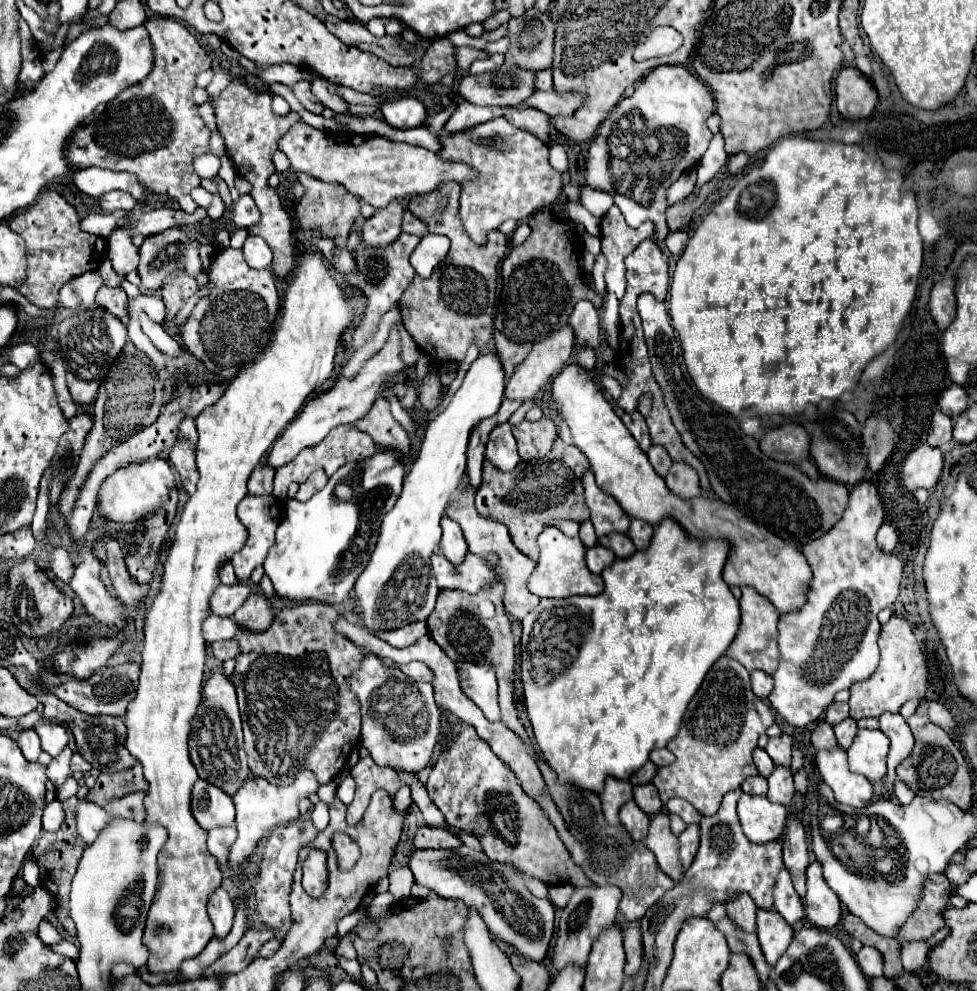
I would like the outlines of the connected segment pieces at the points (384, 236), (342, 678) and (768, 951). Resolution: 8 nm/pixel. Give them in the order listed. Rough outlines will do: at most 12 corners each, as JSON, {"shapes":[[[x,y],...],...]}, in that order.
{"shapes":[[[391,200],[363,224],[367,246],[381,248],[401,234],[403,206]],[[333,606],[237,632],[253,776],[333,780],[357,746],[363,652]],[[757,910],[757,936],[773,966],[793,928],[775,910]]]}

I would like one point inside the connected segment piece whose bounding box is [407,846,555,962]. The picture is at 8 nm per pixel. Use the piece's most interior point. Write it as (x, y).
(509, 910)

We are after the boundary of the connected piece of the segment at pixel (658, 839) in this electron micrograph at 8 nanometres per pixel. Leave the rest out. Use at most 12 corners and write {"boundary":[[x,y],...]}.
{"boundary":[[665,812],[651,818],[645,844],[677,882],[683,872],[677,836]]}

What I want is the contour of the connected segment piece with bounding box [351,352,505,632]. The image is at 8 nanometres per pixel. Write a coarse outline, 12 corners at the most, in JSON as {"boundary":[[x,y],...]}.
{"boundary":[[495,352],[429,422],[351,592],[369,632],[427,620],[429,558],[469,434],[497,412]]}

